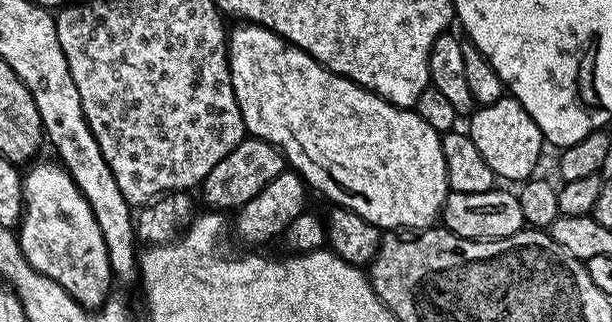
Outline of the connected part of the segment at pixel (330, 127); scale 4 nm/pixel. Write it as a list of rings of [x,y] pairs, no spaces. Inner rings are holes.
[[[247,21],[236,26],[240,27],[234,28],[233,31],[231,28],[226,35],[228,68],[230,69],[230,81],[234,85],[234,97],[238,101],[238,109],[242,113],[244,129],[251,138],[261,139],[277,147],[284,155],[287,166],[295,169],[313,192],[321,191],[329,199],[329,204],[350,209],[354,213],[358,213],[358,217],[366,217],[366,221],[370,221],[375,227],[381,229],[431,228],[441,218],[444,210],[444,198],[447,197],[450,190],[446,177],[446,157],[442,157],[441,132],[426,125],[426,121],[422,121],[422,117],[417,115],[415,110],[395,107],[394,104],[387,103],[382,97],[378,97],[372,91],[367,91],[354,81],[327,71],[317,59],[310,57],[302,48],[287,43],[275,31],[267,31],[264,27],[258,27]]]

